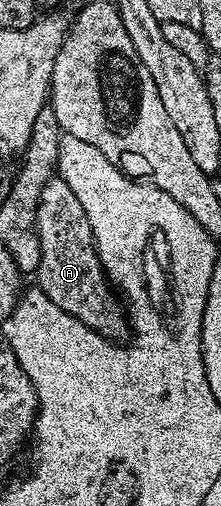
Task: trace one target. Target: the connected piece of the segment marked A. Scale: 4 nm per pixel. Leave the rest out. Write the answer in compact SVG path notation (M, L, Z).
M59 176L49 178L46 185L40 190L39 204L36 209L36 229L39 232L39 266L34 275L35 285L41 290L52 304L61 308L68 315L74 316L80 323L98 331L104 338L120 340L125 332L129 331L127 315L119 301L112 303L111 285L107 274L100 266L100 258L96 254L96 248L92 242L90 224L82 212L82 204L74 196L70 186Z

